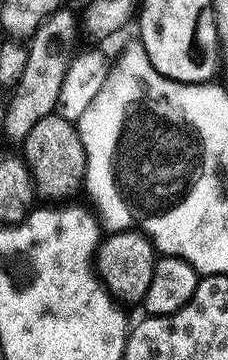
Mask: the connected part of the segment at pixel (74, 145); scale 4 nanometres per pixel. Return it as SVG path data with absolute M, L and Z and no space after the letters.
M53 114L42 118L26 134L22 145L22 159L28 166L32 176L32 186L37 197L44 202L68 202L76 191L84 188L86 174L86 150L82 146L80 132L75 123L61 114Z

